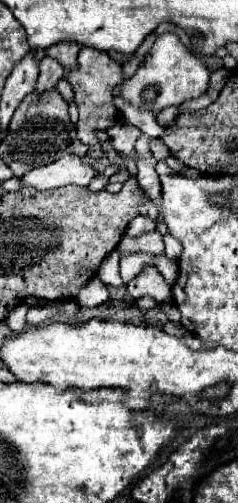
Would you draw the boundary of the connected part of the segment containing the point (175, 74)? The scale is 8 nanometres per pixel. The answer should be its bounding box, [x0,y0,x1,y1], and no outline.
[119,33,209,113]

